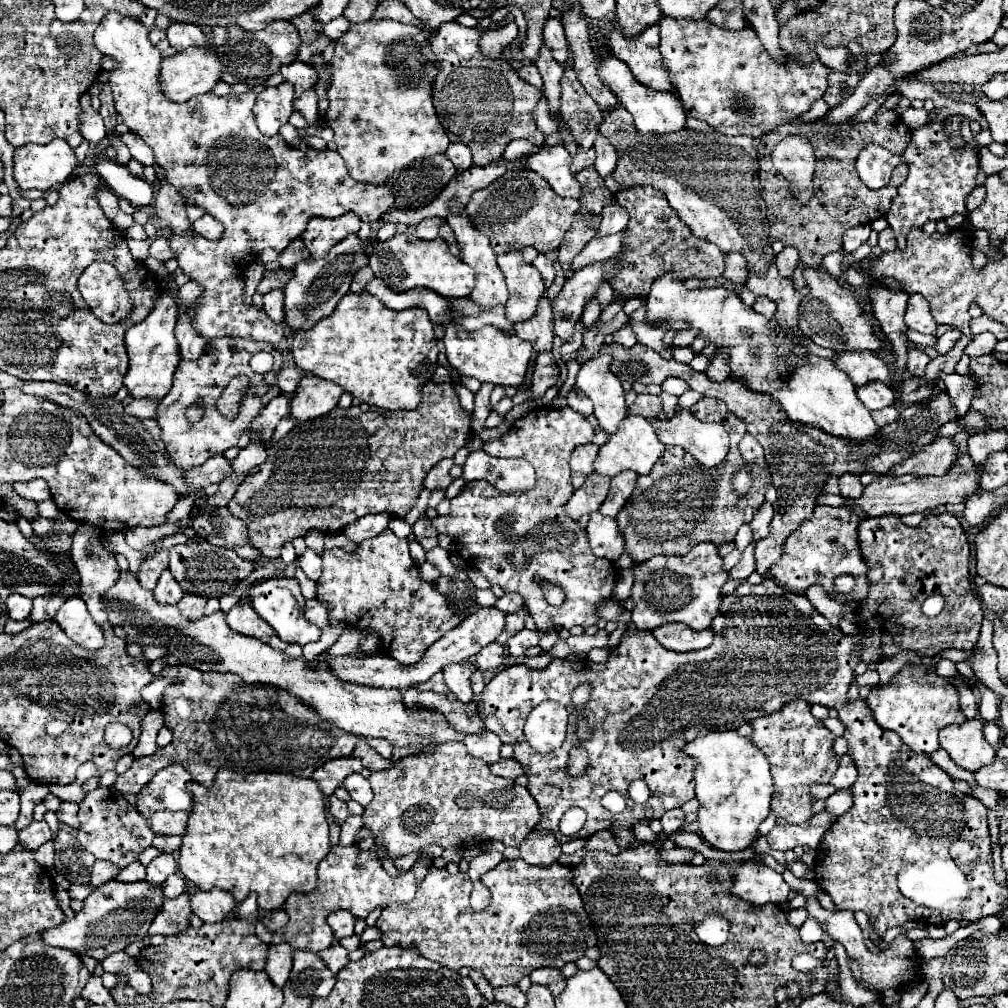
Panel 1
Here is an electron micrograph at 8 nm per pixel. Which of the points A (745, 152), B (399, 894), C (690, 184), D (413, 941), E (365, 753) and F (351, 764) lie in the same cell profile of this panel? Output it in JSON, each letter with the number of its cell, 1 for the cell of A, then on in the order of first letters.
{"A":1,"B":2,"C":1,"D":3,"E":4,"F":5}

